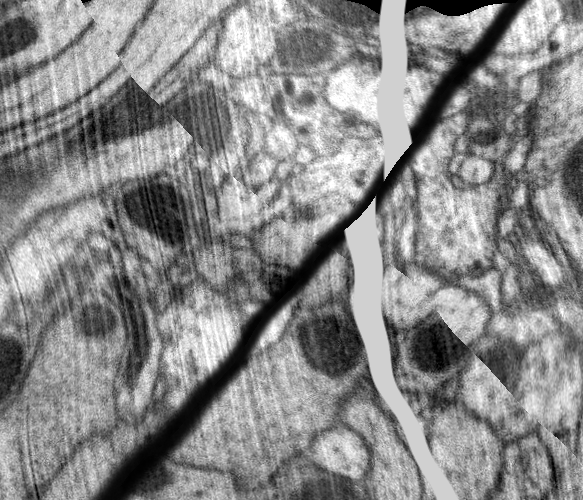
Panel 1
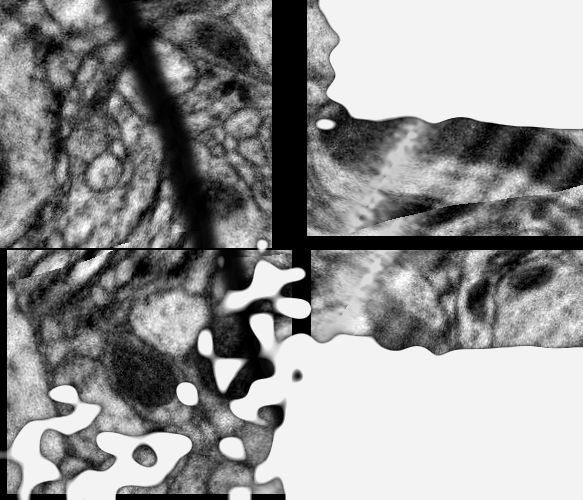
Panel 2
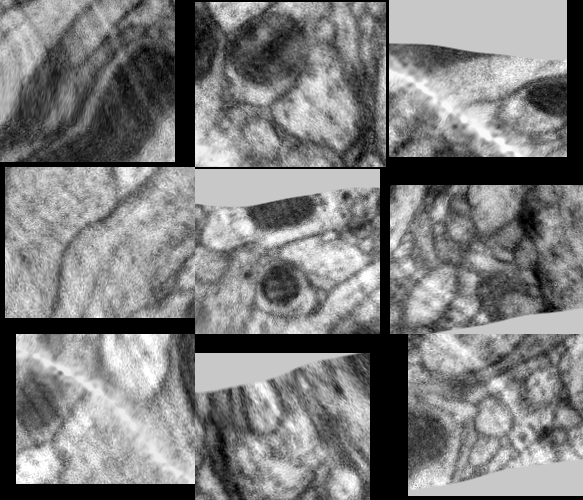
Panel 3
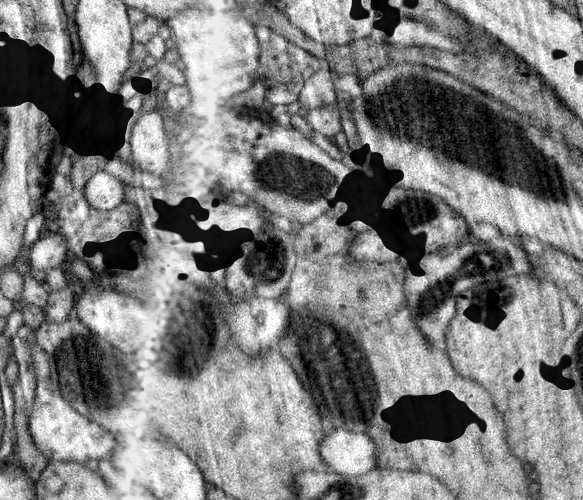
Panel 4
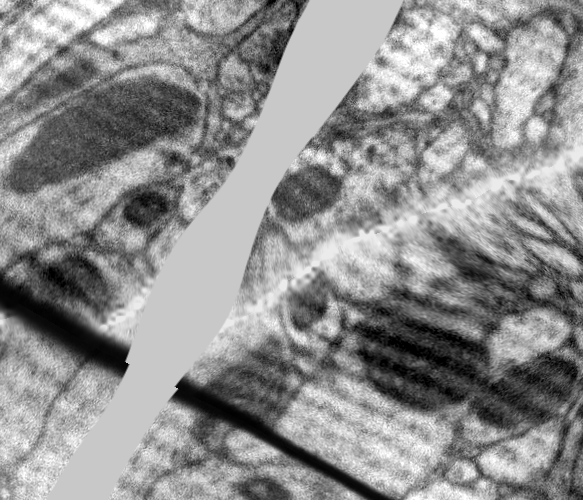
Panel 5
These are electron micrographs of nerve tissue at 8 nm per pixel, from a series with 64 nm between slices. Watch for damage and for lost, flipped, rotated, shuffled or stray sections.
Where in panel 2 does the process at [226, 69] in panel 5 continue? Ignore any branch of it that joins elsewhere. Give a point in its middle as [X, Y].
[245, 124]

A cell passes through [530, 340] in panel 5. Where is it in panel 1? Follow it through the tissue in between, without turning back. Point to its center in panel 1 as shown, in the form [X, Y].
[408, 294]

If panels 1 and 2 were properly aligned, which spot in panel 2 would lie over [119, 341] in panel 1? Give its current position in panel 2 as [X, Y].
[503, 301]

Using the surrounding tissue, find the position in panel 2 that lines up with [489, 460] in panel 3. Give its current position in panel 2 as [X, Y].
[241, 155]

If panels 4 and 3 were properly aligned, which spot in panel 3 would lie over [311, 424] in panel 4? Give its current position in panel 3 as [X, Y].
[81, 436]

